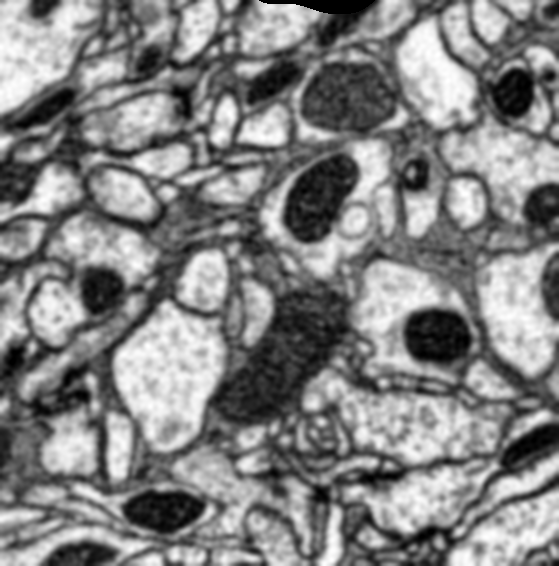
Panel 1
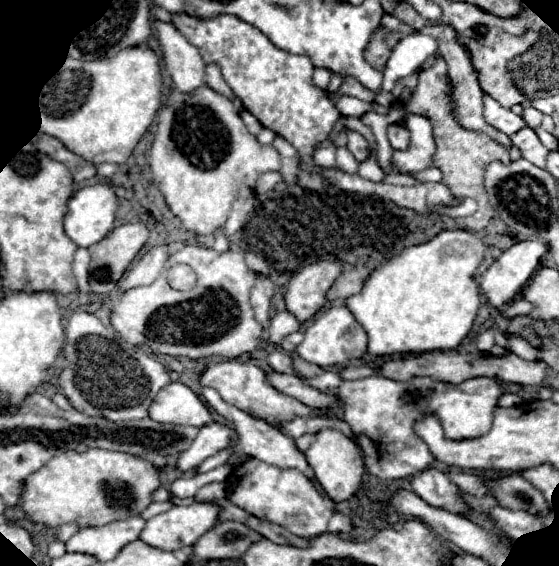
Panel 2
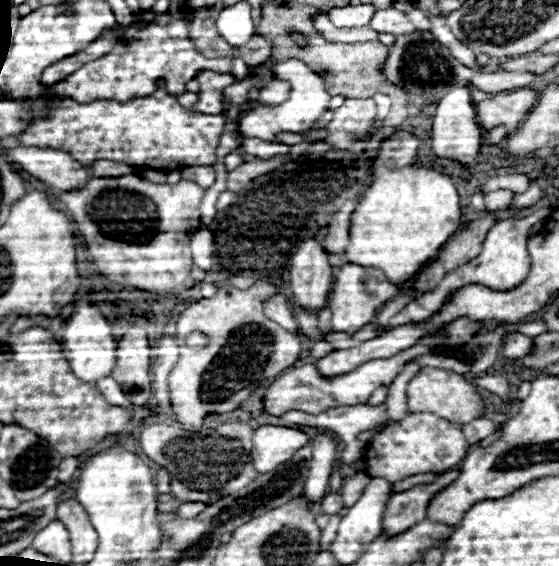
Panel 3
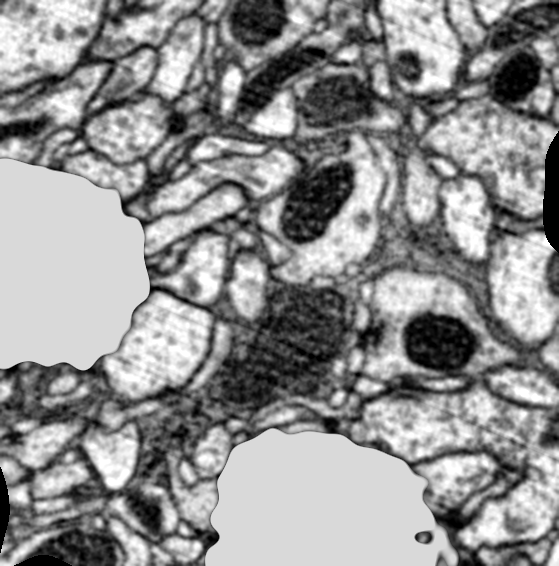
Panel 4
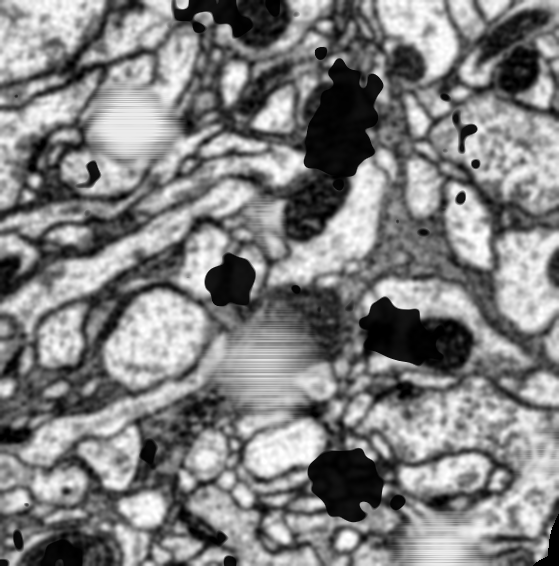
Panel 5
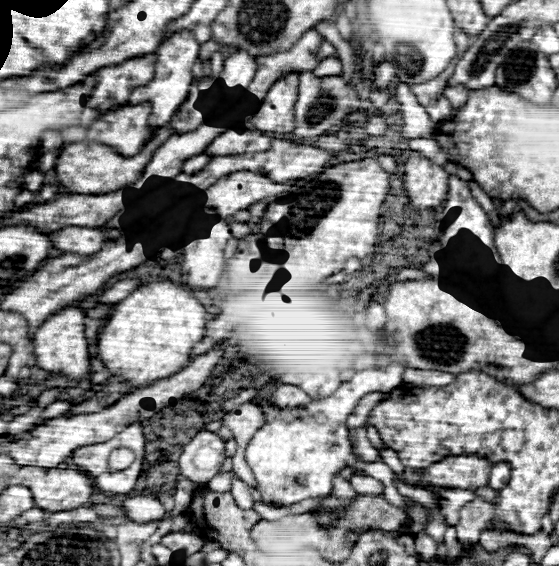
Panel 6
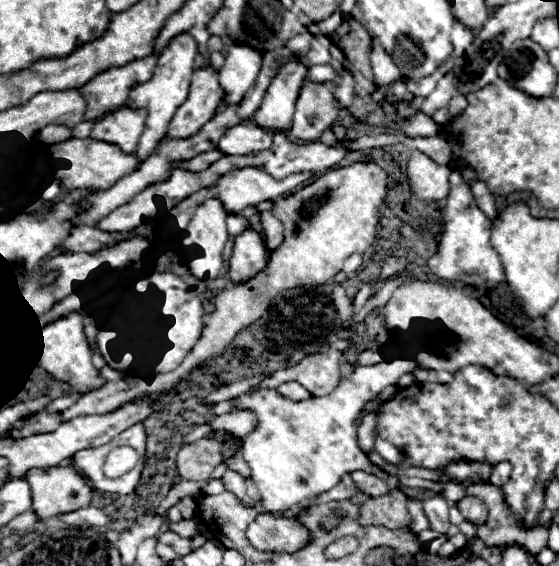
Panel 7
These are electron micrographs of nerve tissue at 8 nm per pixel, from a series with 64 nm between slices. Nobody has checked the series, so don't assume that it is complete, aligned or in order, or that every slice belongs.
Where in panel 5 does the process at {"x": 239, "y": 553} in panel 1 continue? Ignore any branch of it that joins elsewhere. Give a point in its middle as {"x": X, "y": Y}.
{"x": 214, "y": 554}

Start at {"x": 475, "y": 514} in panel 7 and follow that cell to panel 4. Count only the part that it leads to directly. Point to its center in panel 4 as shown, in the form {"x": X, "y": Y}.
{"x": 418, "y": 426}

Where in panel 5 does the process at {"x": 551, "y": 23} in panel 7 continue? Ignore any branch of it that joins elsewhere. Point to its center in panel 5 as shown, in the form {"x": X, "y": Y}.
{"x": 548, "y": 46}

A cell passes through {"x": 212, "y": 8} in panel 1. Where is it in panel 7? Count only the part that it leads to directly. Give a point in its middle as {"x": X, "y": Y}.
{"x": 169, "y": 89}

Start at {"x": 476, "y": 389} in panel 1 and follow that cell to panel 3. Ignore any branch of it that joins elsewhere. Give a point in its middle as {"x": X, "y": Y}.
{"x": 58, "y": 170}

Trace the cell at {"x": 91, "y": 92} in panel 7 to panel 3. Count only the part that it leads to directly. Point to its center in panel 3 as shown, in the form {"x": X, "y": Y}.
{"x": 404, "y": 507}

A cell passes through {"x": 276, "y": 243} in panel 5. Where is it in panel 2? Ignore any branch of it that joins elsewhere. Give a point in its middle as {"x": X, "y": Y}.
{"x": 263, "y": 291}

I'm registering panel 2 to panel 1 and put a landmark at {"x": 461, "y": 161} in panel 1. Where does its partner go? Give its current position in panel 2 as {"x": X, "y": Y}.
{"x": 63, "y": 251}

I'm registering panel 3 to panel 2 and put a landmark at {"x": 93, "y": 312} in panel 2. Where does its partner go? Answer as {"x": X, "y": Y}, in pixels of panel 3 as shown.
{"x": 152, "y": 422}

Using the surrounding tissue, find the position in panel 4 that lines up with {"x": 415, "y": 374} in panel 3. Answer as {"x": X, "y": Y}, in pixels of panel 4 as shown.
{"x": 139, "y": 201}

